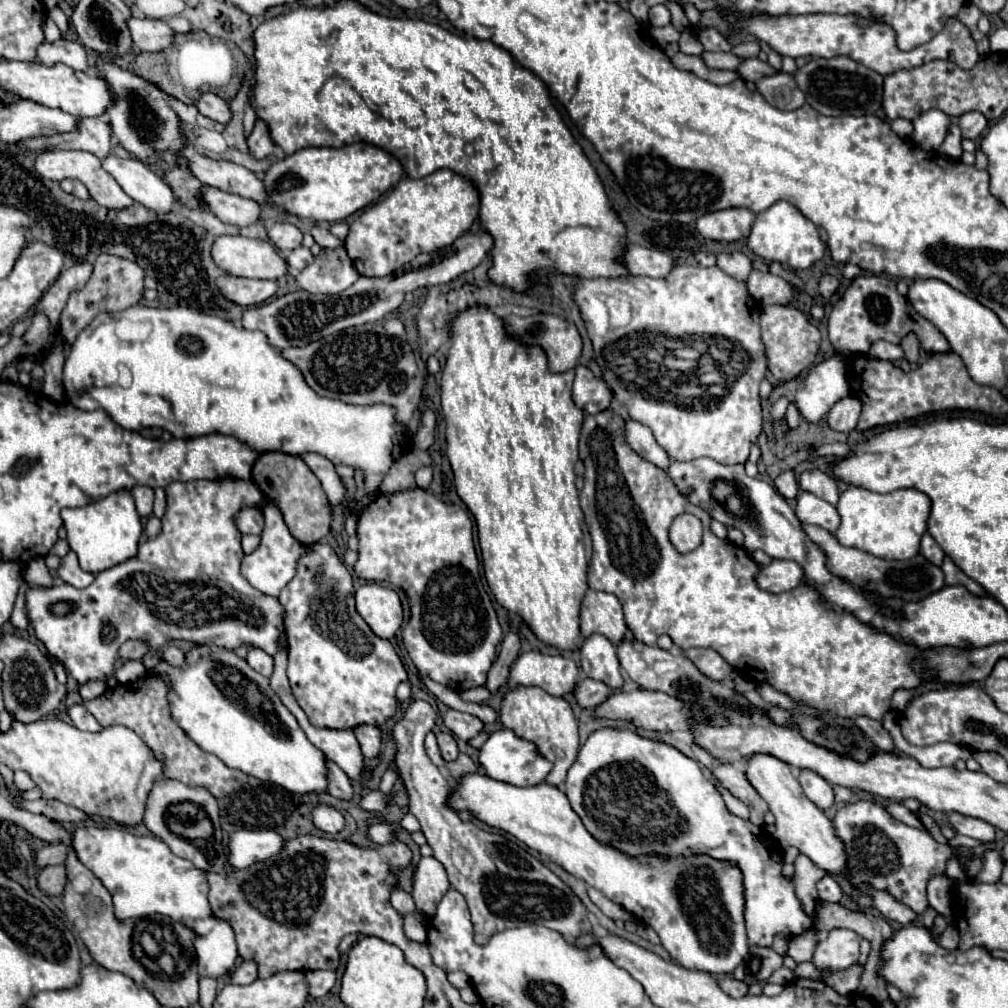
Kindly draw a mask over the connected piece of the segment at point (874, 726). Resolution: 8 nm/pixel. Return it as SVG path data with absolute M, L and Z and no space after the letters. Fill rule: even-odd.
M858 716L856 718L856 726L880 748L880 750L888 750L888 752L898 752L892 744L892 738L890 734L882 728L882 724L878 720L872 720L872 718L866 718L866 716Z

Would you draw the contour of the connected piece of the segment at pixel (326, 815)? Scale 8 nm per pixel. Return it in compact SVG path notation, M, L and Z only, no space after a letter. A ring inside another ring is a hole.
M318 804L312 812L314 816L314 824L316 828L320 828L322 832L328 832L328 834L338 834L342 828L344 828L344 816L332 808L332 806L326 806L326 804Z

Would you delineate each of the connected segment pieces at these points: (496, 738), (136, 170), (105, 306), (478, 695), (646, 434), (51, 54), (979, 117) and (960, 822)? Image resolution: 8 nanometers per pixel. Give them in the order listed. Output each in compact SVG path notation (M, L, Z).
M506 728L490 734L490 738L480 748L478 760L480 760L482 768L486 770L486 776L506 782L506 784L512 784L512 786L522 786L522 788L544 782L546 774L552 770L552 764L536 752L536 746L532 742L518 738L512 730L506 730Z
M110 154L102 160L102 166L116 178L122 190L134 198L134 202L160 214L170 214L176 208L176 198L170 186L146 168L146 164Z
M100 254L94 262L94 272L92 272L88 284L82 290L76 290L68 298L68 304L60 318L62 338L66 340L66 344L72 344L74 338L92 322L94 316L98 316L100 312L124 310L124 308L136 304L142 298L142 292L144 292L144 270L138 264L134 264L126 258L112 256L112 254Z
M481 686L464 690L460 693L460 697L467 702L481 703L486 702L491 697L491 693L484 686Z
M626 418L624 420L624 438L628 442L628 446L642 458L646 458L648 462L656 464L658 468L666 470L670 464L668 454L660 448L660 444L654 440L654 434L650 428L642 426L640 422Z
M60 38L56 42L42 42L36 52L38 52L38 60L46 66L62 62L62 64L68 64L70 68L74 68L74 70L84 70L84 72L88 70L86 50L76 40Z
M968 112L968 114L962 114L958 118L958 126L962 130L962 136L964 138L970 138L970 140L976 140L988 126L988 120L984 114L980 112Z
M952 812L952 814L948 814L948 826L952 826L954 830L958 830L958 834L976 838L976 840L980 840L984 844L994 842L994 826L988 824L988 822L984 822L984 820Z

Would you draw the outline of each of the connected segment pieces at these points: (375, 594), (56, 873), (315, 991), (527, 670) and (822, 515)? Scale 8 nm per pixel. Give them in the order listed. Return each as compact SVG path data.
M362 584L356 594L356 610L372 632L384 640L392 638L402 624L402 604L392 588L382 584Z
M46 866L38 874L38 888L48 896L60 896L66 884L66 870L64 866Z
M314 970L314 972L306 972L306 980L310 986L310 996L320 998L324 994L330 992L330 988L336 982L336 972L332 970Z
M524 652L510 666L506 688L516 690L518 686L538 686L552 696L564 696L574 690L578 680L580 674L572 658Z
M800 492L796 500L796 516L800 518L800 522L820 526L830 534L834 534L840 524L840 516L836 508L810 492Z

